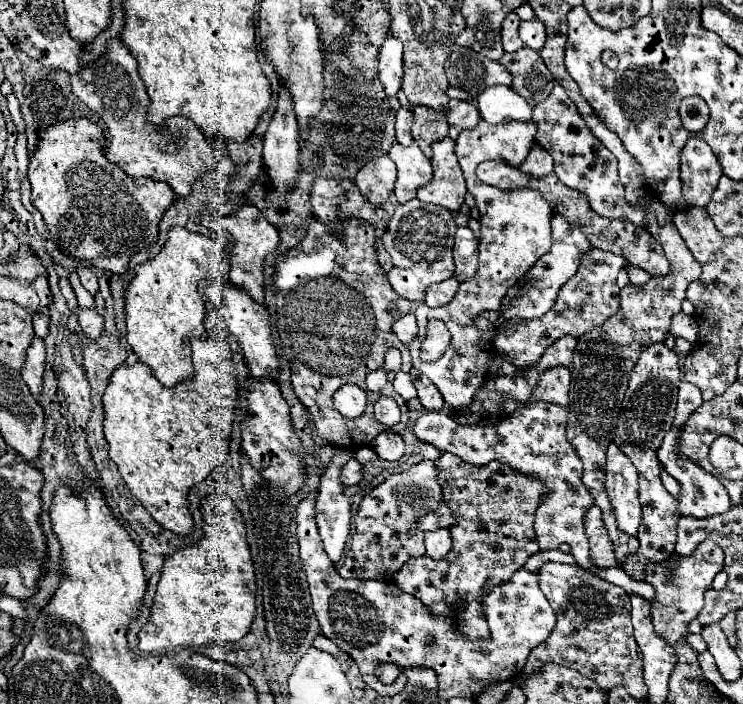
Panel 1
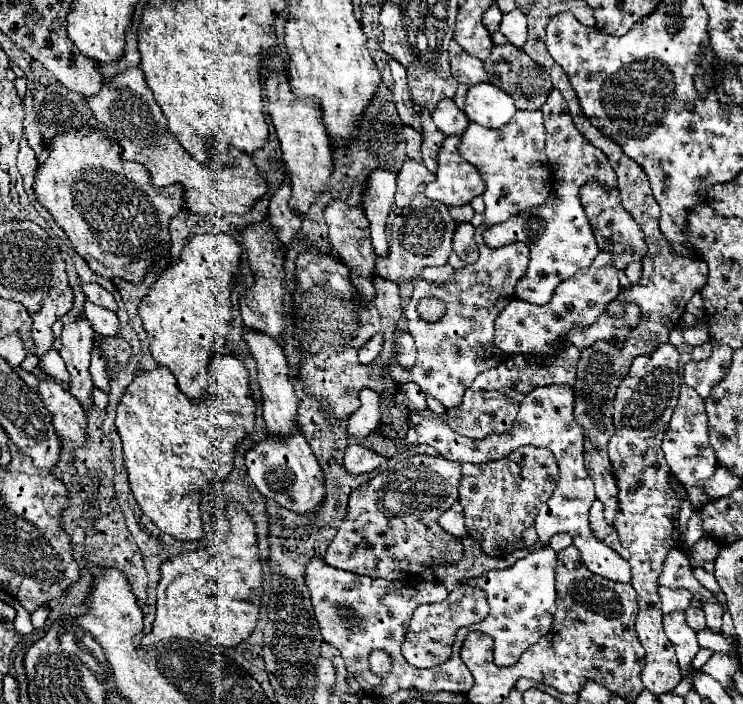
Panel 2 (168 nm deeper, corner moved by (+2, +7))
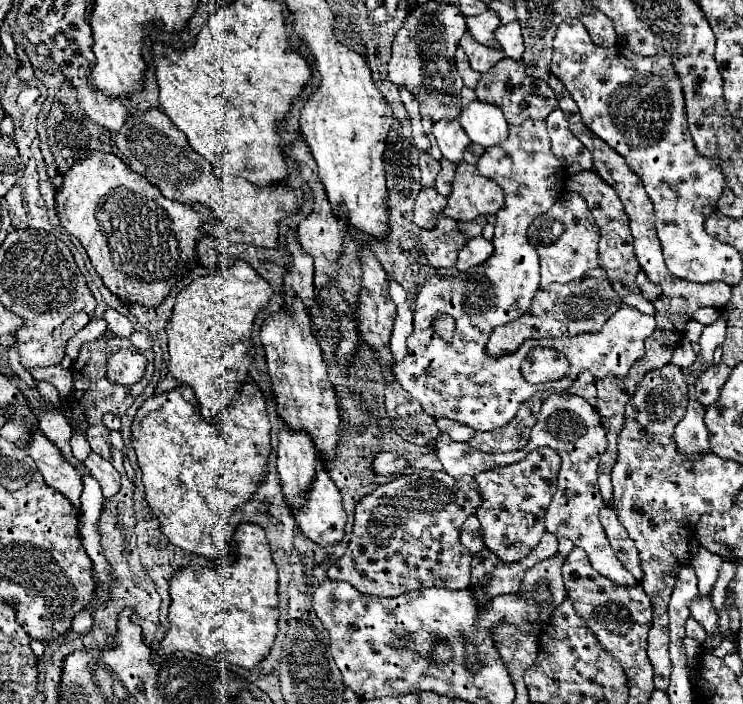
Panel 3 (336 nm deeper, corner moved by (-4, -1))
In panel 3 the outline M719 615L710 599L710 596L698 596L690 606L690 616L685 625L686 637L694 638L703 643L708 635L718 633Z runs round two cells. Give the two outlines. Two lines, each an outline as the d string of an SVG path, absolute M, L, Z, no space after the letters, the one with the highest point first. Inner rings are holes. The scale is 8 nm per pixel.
M698 596L695 601L690 606L690 616L695 618L705 631L707 635L712 635L718 633L718 619L719 615L715 609L710 599L710 596Z
M689 616L689 619L687 619L685 631L686 637L694 638L694 640L697 640L699 643L703 643L708 636L705 628L703 628L695 618L692 618L692 616Z

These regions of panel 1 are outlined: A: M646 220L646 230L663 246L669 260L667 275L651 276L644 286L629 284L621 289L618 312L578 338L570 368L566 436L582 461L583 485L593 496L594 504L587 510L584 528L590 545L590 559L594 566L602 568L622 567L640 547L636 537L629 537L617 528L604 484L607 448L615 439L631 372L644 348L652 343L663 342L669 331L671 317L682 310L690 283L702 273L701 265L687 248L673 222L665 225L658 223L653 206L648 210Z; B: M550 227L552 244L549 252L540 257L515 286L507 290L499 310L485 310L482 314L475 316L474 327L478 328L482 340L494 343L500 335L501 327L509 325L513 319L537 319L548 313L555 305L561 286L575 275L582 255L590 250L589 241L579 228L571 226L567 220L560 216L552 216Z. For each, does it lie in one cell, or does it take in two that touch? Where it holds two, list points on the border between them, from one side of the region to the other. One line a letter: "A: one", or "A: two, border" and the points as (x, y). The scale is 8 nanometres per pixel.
A: two, border (593, 504), (600, 508), (602, 522), (610, 539), (618, 566)
B: one

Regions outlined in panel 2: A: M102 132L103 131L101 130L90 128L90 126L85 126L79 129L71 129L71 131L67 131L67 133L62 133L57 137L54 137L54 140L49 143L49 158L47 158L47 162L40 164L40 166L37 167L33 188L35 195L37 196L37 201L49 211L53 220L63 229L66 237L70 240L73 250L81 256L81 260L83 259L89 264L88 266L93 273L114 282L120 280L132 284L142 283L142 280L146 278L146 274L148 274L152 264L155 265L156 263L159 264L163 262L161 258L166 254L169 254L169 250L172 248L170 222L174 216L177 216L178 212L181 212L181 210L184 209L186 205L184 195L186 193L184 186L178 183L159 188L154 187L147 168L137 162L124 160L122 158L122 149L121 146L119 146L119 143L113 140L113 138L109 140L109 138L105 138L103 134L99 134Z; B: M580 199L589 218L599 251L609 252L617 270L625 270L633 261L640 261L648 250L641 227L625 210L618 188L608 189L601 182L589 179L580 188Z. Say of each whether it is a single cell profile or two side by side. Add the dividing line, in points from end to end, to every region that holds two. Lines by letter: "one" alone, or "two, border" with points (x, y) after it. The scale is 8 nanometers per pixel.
A: one
B: one

